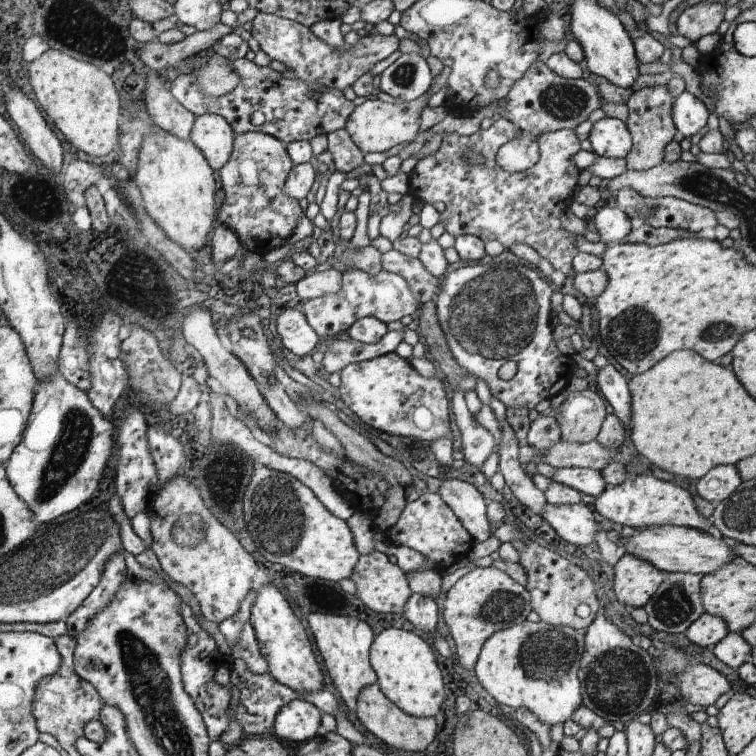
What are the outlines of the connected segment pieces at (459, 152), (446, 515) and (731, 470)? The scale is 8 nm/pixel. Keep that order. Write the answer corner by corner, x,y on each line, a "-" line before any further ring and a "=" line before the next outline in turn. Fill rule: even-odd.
501,118
499,120
494,121
494,123
488,129
480,129
477,134
473,136
462,136
458,135
458,133
445,133
443,135
443,141
441,143
440,148
436,152
436,154
427,157
424,157
424,160
419,160
416,164
416,167
411,171
409,175
409,193
414,196
414,198
418,198
423,200
425,203
434,203
434,202
444,202
444,206
446,209
444,212
440,213
440,221
444,222
444,228
446,233
452,234
453,237
459,237
462,235
474,235
483,240
484,243
490,240
499,240
504,246
505,250
511,250
514,245
518,243
527,244
529,247
532,247
535,251
539,253
542,259
549,260
553,267
556,270
561,270
566,276
574,276
575,272
573,270
573,260
574,257
580,253
576,248
576,240
579,237
584,237
584,235
576,235
569,231
566,231
566,222
562,222
562,218
566,218
566,211
570,211
570,205
573,203
573,194
576,192
576,188
580,187
580,174
583,171
582,166
578,166
578,154
582,154
582,138
578,138
578,130
572,129
560,129
554,133
542,133
538,142
540,144
540,161
537,162
537,165
529,168
528,170
517,172
517,173
509,173
508,171
504,171
496,163
496,152
503,144
506,144
509,140
512,140
516,136
520,135
519,130
515,127
515,124
512,124
512,121
508,119
-
472,150
474,153
477,153
480,157
483,157
485,163
481,165
476,165
474,161
467,161
467,151
=
422,492
417,500
404,507
396,524
386,532
392,544
409,546
413,548
414,552
436,561
437,566
434,569
440,575
444,574
447,569
442,568
441,564
454,564
462,556
467,556
472,548
472,535
464,528
454,511
444,502
439,492
=
718,465
697,480
697,493
717,504
726,500
742,481
736,465

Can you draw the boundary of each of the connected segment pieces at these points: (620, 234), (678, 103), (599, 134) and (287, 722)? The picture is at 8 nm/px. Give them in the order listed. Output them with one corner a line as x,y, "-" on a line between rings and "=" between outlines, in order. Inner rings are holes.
613,201
600,206
592,220
601,234
601,240
605,243
614,242
617,244
624,240
632,229
628,215
621,208
618,208
=
688,90
674,99
672,110
674,124
685,137
700,132
706,126
706,120
711,113
705,99
=
605,117
595,122
589,140
600,157
625,159
632,148
632,135
622,118
=
306,699
291,700
280,709
273,722
274,732
282,740
305,743
316,736
321,728
320,709

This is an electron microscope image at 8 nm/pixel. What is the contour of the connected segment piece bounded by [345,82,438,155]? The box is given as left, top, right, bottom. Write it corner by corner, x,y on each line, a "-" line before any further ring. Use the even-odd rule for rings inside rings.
432,83
432,88
422,94
416,100
404,101
403,103
387,103
378,98
366,100
363,104
357,106
350,114
345,129
350,134
354,144
360,148
364,155
370,153
386,153
390,148
412,142
416,140
418,134
418,118
420,118
422,109
431,99
438,86

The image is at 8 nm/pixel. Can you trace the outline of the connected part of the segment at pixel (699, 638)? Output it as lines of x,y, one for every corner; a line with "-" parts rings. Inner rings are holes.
706,612
702,613
702,616
695,620
687,630
686,636
689,640
702,648
714,646
729,633
726,621
722,617

